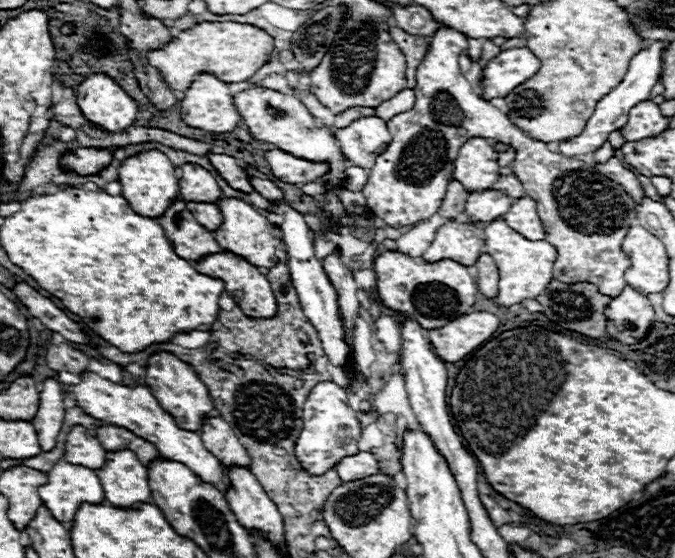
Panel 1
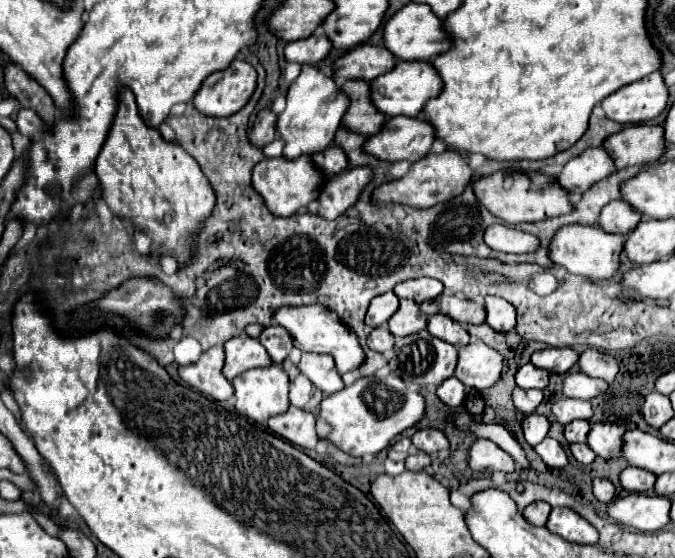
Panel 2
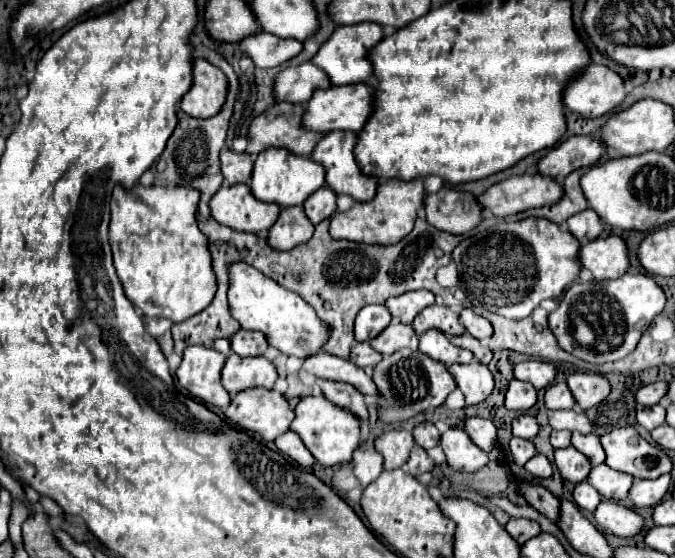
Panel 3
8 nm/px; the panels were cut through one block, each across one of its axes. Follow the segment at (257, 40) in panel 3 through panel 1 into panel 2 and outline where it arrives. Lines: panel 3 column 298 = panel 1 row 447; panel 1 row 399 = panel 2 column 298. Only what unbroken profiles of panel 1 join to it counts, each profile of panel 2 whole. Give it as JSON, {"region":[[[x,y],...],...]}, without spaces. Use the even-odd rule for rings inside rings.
{"region":[[[318,30],[308,38],[288,42],[288,46],[284,48],[284,56],[288,62],[316,64],[316,62],[322,62],[330,54],[330,50],[332,50],[330,38],[326,38],[326,34]]]}

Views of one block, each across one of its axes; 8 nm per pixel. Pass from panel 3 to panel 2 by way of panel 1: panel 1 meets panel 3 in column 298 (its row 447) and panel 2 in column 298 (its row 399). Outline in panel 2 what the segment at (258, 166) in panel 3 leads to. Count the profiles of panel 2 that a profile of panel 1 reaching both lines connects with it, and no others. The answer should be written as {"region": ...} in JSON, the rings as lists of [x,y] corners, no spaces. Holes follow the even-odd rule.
{"region":[[[304,64],[300,76],[290,84],[286,94],[286,108],[278,116],[278,130],[286,140],[286,158],[314,154],[316,150],[324,150],[334,140],[336,130],[342,124],[342,116],[348,110],[348,96],[332,78],[334,76],[326,74],[320,64]]]}

